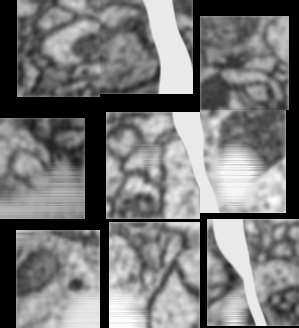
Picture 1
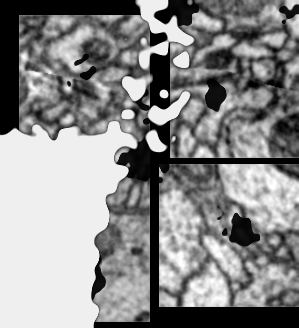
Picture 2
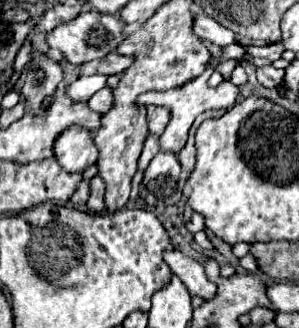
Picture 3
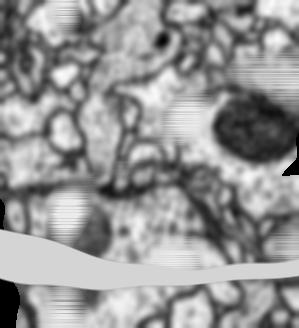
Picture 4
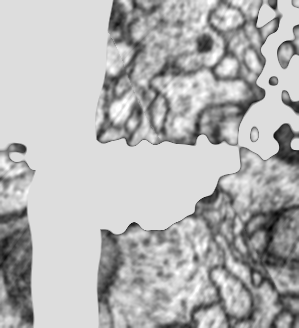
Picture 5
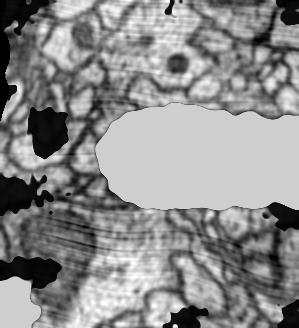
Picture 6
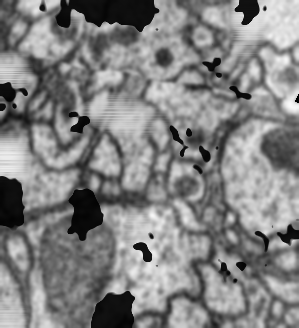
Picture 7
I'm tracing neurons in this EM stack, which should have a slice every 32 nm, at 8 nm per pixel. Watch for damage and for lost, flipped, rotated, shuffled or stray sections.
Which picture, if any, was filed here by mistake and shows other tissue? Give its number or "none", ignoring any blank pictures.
none

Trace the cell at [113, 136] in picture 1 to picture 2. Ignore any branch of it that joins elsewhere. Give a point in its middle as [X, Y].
[190, 109]

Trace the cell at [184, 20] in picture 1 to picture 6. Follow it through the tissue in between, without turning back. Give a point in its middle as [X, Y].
[216, 42]

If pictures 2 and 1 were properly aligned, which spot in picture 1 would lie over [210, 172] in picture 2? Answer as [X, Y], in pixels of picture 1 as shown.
[152, 209]

